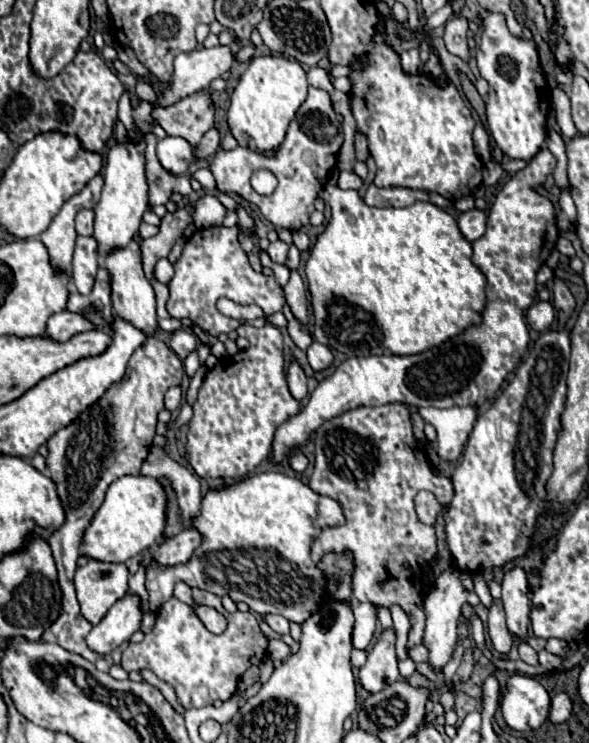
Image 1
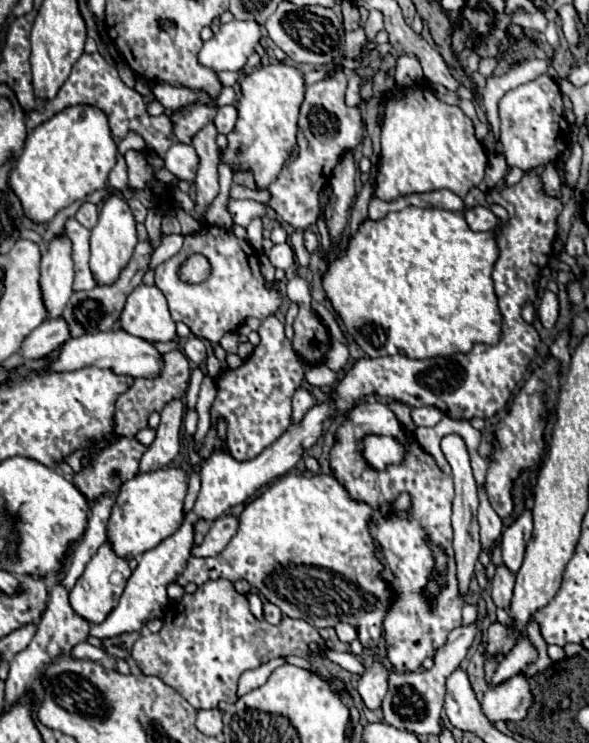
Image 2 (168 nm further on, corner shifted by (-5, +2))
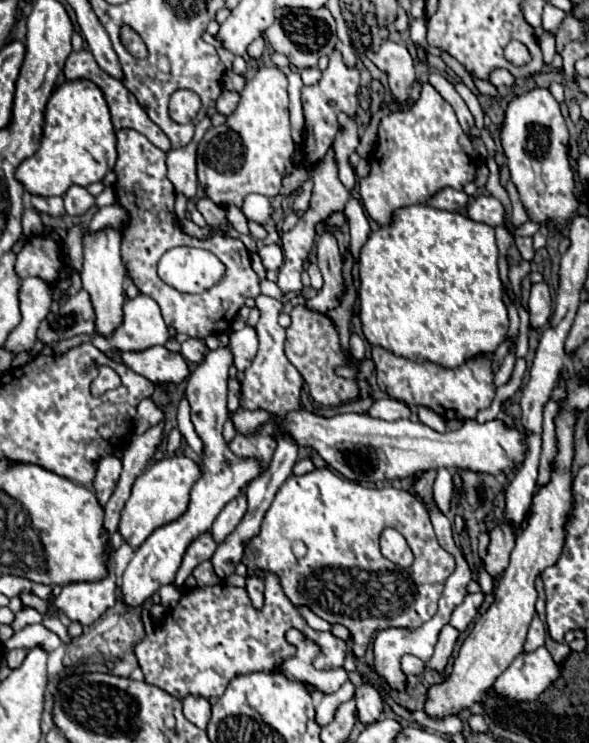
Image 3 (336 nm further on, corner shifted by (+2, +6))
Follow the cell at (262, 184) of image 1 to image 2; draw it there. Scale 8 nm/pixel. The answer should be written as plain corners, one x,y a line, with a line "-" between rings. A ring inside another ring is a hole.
284,62
260,66
248,74
242,82
242,96
238,100
238,120
228,134
230,144
224,150
224,162
230,166
252,168
254,180
260,188
266,188
280,174
290,150
296,144
298,110
304,100
304,74

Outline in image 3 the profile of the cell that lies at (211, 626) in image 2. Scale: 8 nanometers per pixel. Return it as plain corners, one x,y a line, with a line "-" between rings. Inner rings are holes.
265,574
263,594
265,604
261,610
255,610
245,588
215,584
185,592
179,604
165,618
165,622
135,646
145,682
165,690
179,700
187,694
219,698
225,692
227,684
239,674
279,672
281,662
295,656
295,646
285,642
285,632
289,628
305,632
321,646
323,654
313,660
313,666
317,670
343,666
347,654
345,642
331,632
313,630
295,610
295,606
287,602
287,596
283,594
279,578
275,578
275,574

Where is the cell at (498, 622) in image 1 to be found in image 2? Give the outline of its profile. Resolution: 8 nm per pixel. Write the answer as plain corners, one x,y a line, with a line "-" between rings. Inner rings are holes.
506,566
496,568
496,576
492,580
492,600
498,608
506,612
510,612
512,588
514,588
514,574

